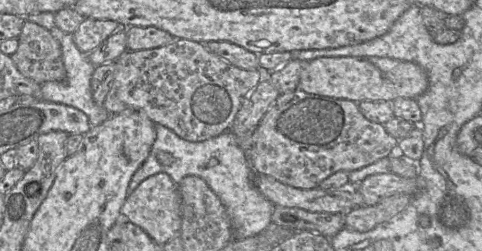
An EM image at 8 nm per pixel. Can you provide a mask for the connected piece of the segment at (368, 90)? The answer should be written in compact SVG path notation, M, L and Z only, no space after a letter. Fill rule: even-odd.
M318 57L302 64L298 88L316 95L347 99L359 103L361 101L393 101L396 98L417 99L428 87L425 71L416 63L382 57Z

